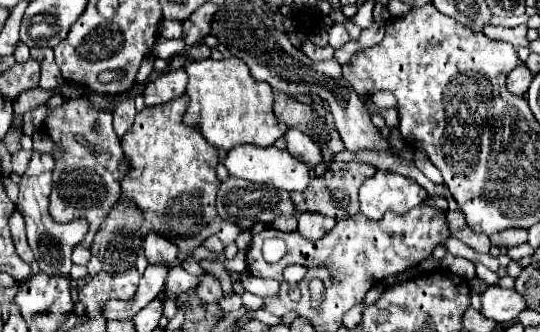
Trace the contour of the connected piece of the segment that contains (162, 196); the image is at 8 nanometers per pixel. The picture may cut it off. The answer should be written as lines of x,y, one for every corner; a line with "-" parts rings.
184,93
168,103
144,107
136,115
134,125
122,139
124,155
132,165
130,173
124,177
122,197
132,199
142,209
146,221
182,251
200,247
210,235
230,245
232,229
220,229
222,219
216,213
216,193
220,187
216,167
220,163
220,153
206,143
196,127
184,125
186,107
188,95

